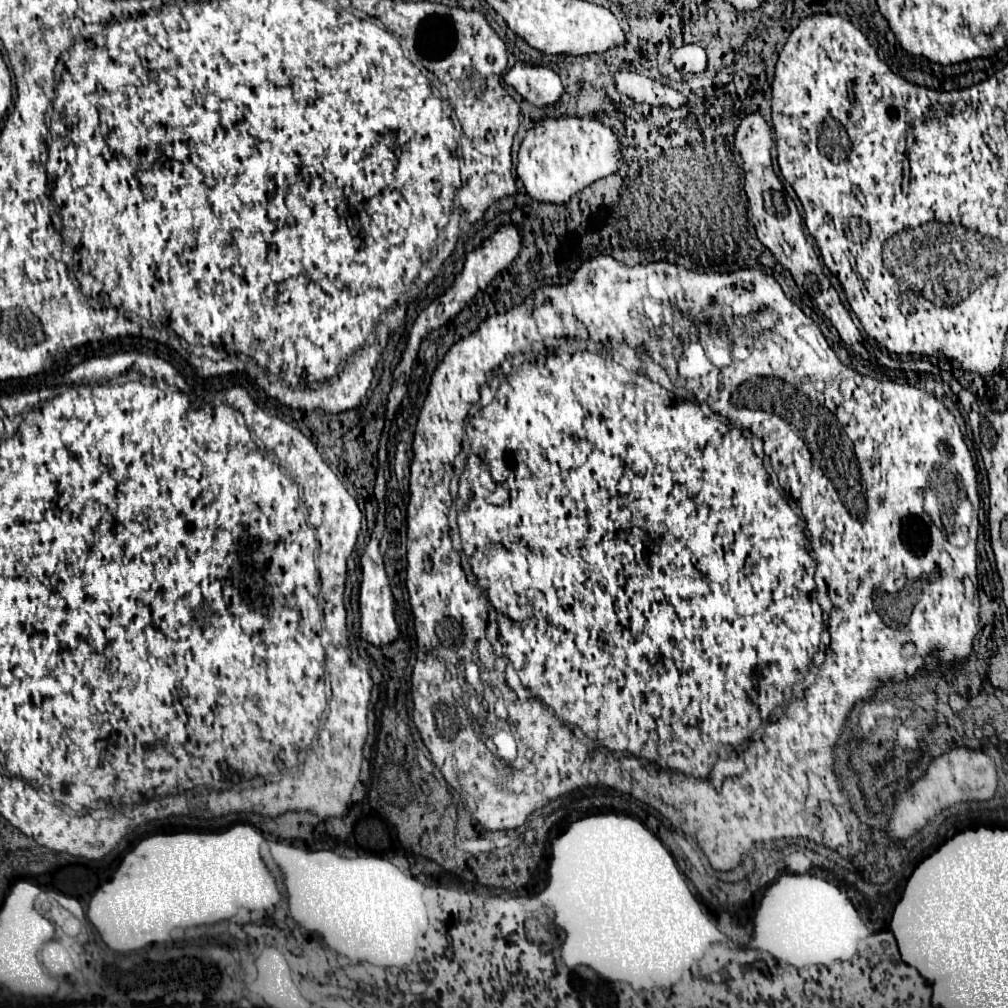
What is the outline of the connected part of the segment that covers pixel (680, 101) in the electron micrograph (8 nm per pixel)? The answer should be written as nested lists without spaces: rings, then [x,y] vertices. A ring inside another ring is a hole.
[[[637,72],[615,74],[615,86],[619,92],[627,94],[631,100],[649,106],[671,106],[679,108],[687,104],[687,96]]]

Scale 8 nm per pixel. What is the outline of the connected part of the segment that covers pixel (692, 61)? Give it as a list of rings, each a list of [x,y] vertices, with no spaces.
[[[685,44],[675,52],[675,66],[679,72],[697,74],[707,68],[705,50],[699,44]]]

